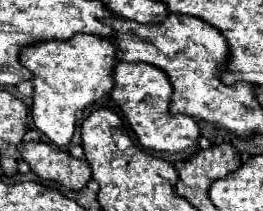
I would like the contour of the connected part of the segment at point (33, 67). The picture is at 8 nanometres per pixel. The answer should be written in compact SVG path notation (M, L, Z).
M75 35L67 41L43 41L27 47L21 53L21 65L35 75L31 107L35 127L55 145L69 145L75 133L77 111L83 111L111 93L115 85L113 69L117 63L117 45L99 35Z

